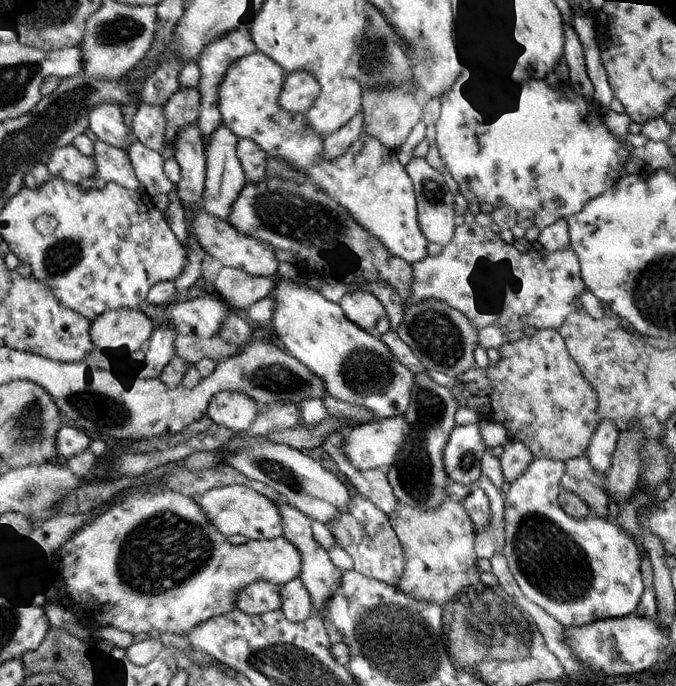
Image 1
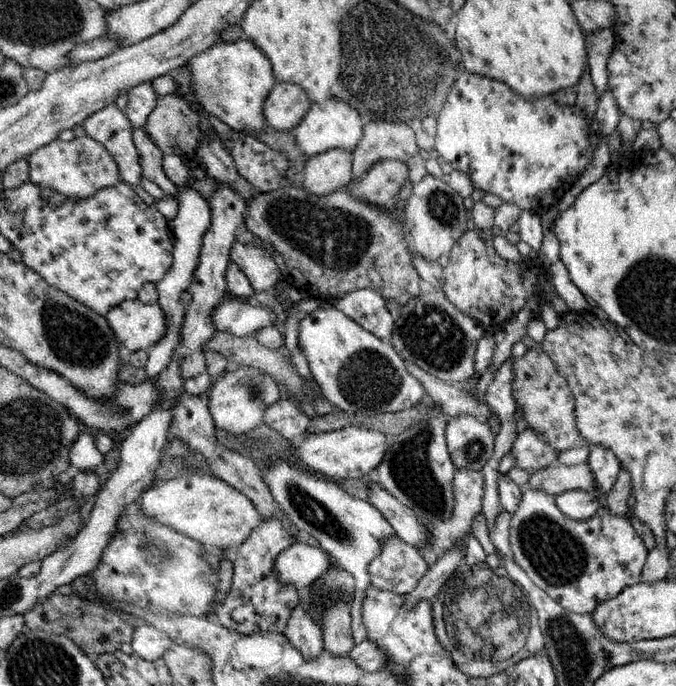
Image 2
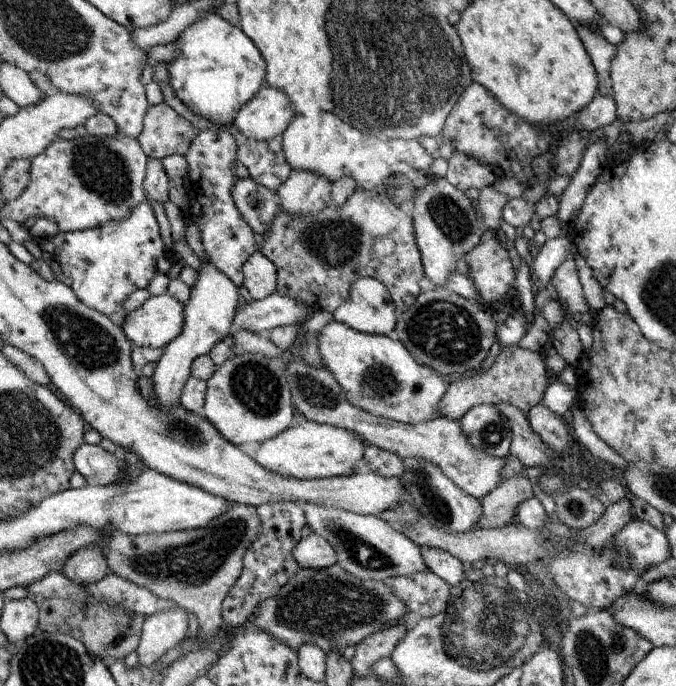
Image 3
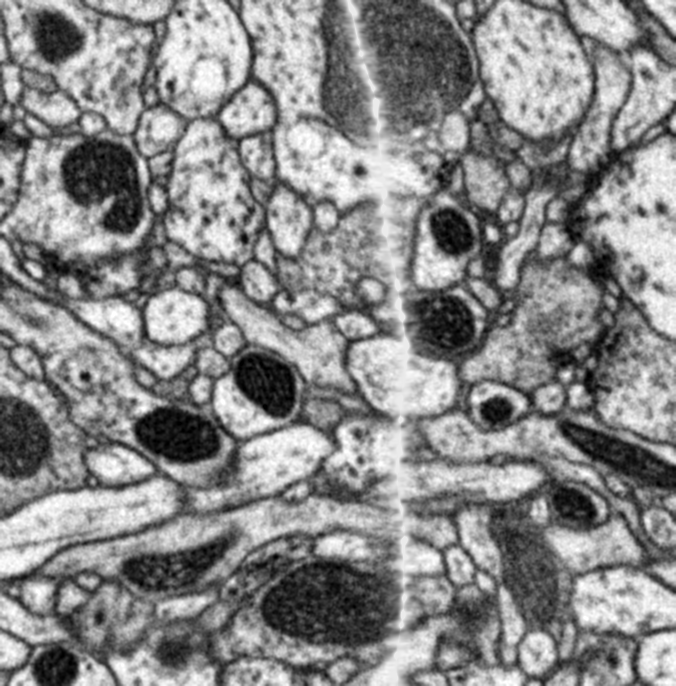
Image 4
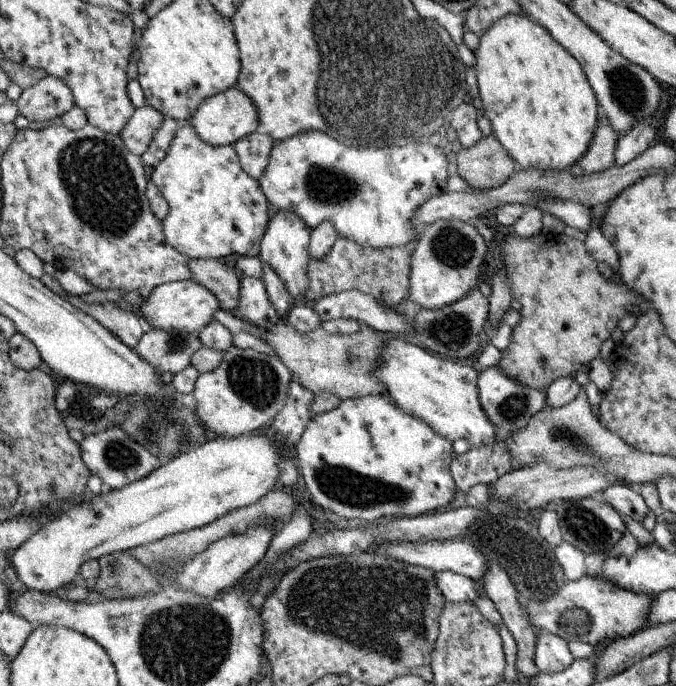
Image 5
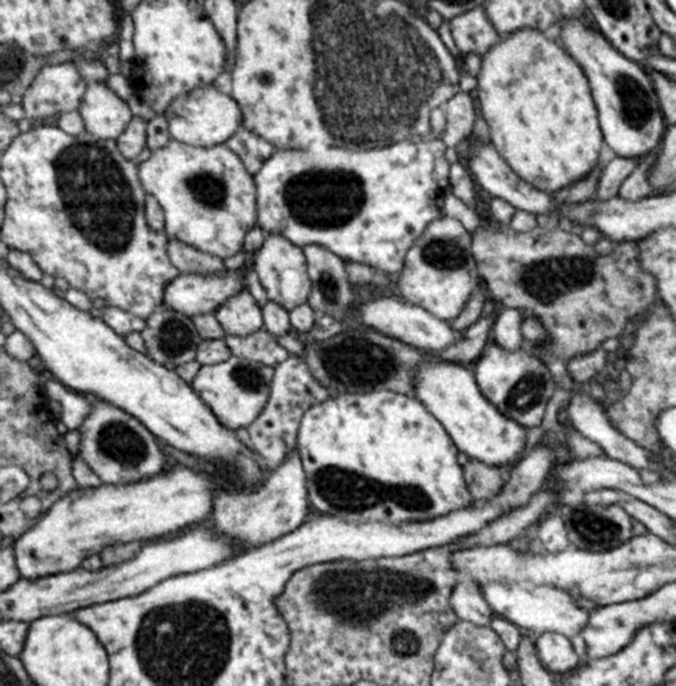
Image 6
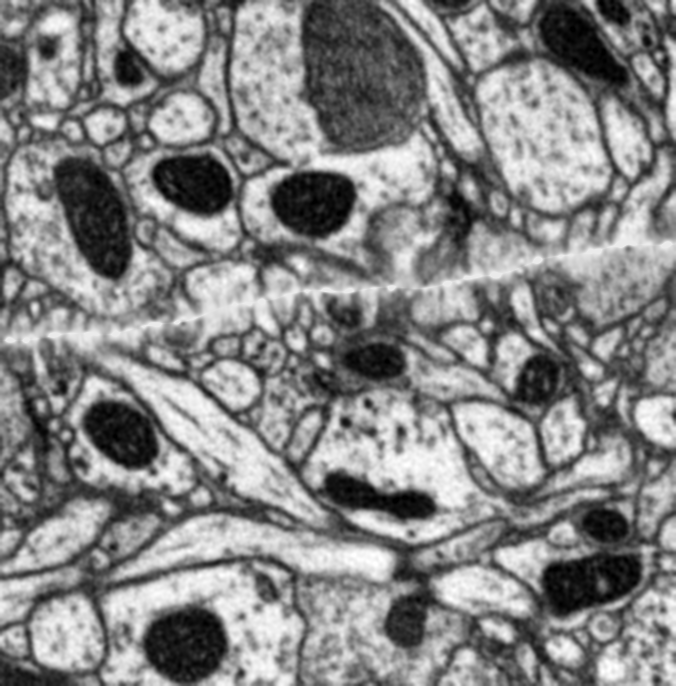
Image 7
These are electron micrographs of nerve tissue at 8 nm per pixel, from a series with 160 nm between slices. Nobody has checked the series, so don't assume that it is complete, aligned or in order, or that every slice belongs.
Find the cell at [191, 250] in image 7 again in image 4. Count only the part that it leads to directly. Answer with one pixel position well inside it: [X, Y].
[320, 355]

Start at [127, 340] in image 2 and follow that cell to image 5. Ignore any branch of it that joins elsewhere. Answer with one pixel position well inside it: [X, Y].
[184, 306]

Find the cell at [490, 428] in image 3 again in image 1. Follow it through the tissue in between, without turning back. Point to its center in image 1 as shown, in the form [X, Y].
[463, 454]

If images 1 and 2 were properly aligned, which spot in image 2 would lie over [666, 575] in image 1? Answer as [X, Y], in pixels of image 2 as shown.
[661, 562]

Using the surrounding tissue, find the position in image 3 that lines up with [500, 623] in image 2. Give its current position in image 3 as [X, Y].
[504, 633]

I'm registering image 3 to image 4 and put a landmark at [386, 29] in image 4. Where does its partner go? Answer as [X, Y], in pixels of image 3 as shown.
[381, 36]

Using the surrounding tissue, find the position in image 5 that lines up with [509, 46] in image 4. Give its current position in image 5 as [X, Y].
[507, 52]

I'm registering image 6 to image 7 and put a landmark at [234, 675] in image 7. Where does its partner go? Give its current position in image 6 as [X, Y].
[228, 676]

